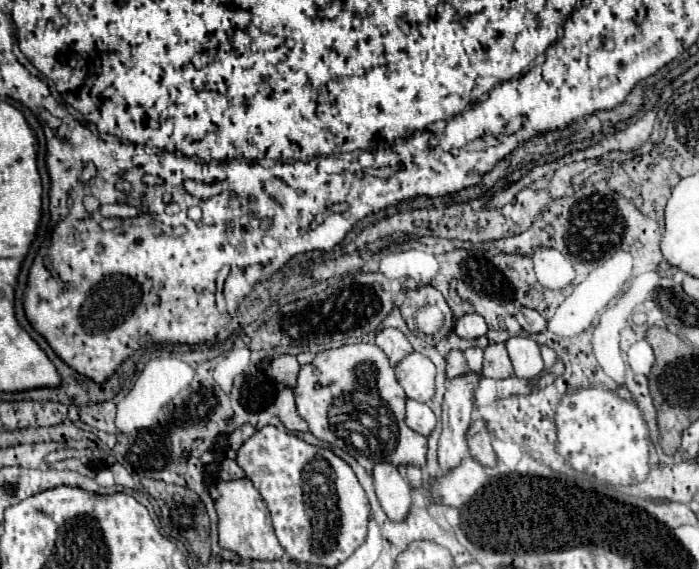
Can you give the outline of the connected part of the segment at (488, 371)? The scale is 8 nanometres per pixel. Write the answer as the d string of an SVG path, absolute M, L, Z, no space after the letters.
M490 344L484 348L484 368L482 376L488 378L510 378L514 376L510 356L506 352L506 344Z

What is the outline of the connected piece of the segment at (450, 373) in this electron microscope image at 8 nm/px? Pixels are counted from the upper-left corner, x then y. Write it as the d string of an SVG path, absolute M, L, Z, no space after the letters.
M450 350L446 356L446 376L454 378L458 374L464 374L468 368L464 352L462 350Z

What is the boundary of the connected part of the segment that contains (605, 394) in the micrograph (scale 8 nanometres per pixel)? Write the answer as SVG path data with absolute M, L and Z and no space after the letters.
M594 386L568 394L556 410L556 448L570 464L602 482L630 484L646 478L648 470L648 428L636 402L622 400L616 392Z

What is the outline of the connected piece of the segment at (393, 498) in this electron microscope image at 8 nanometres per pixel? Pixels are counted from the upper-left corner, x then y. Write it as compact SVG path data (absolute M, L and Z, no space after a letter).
M378 462L372 470L376 496L390 520L404 520L412 506L412 492L398 468L388 462Z

